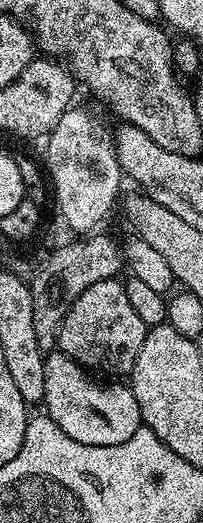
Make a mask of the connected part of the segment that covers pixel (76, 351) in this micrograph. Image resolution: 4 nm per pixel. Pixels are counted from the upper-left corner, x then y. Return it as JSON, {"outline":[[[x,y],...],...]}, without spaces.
{"outline":[[[121,280],[97,281],[72,303],[68,315],[64,315],[57,348],[87,371],[122,379],[132,371],[136,355],[140,355],[140,347],[144,347],[147,328],[144,319],[132,308]]]}

